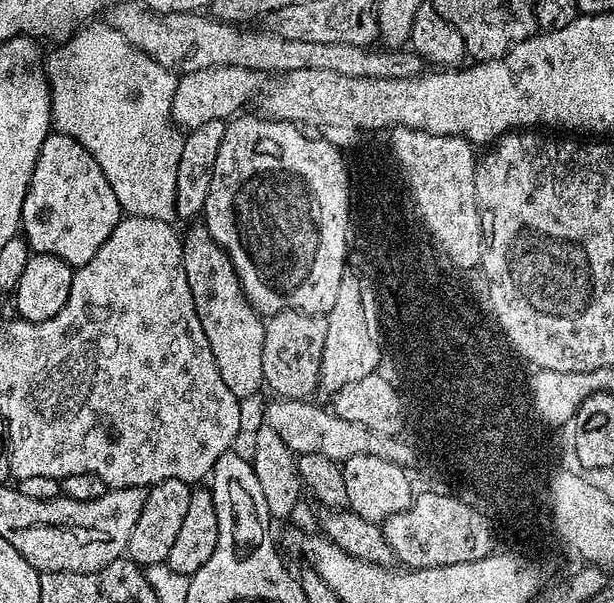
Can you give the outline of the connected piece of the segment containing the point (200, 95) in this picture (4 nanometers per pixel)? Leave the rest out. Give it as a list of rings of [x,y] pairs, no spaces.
[[[231,65],[204,67],[204,71],[183,73],[178,77],[176,95],[172,95],[170,115],[174,119],[174,124],[186,131],[200,127],[200,123],[206,123],[213,117],[230,119],[241,110],[238,109],[241,105],[255,100],[263,85],[263,74],[257,73],[255,69]]]

